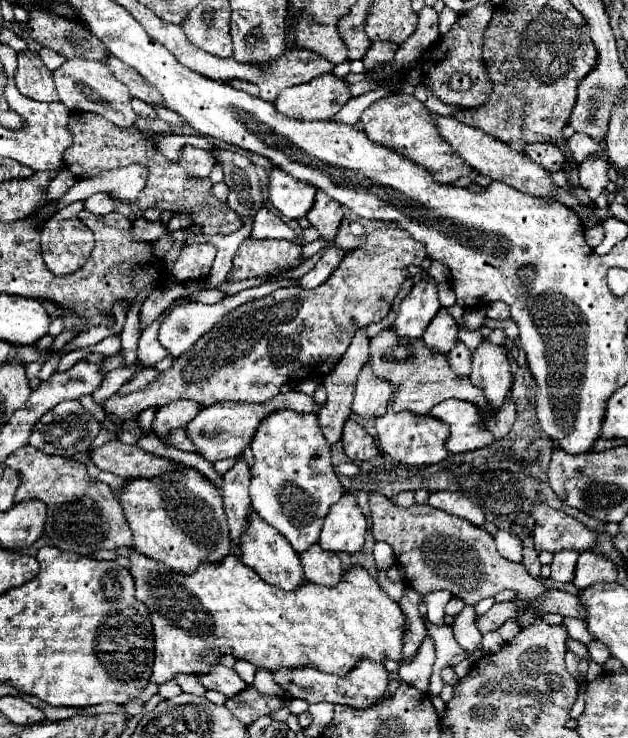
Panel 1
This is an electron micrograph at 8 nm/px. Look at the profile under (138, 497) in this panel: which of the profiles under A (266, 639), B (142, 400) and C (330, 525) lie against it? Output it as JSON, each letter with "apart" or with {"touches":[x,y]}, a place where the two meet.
{"A":{"touches":[171,567]},"B":"apart","C":"apart"}

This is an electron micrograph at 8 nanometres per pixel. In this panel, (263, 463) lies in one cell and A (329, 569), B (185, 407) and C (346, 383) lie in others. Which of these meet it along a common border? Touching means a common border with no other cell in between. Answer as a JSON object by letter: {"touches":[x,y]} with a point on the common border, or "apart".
{"A":{"touches":[307,548]},"B":"apart","C":{"touches":[322,431]}}

